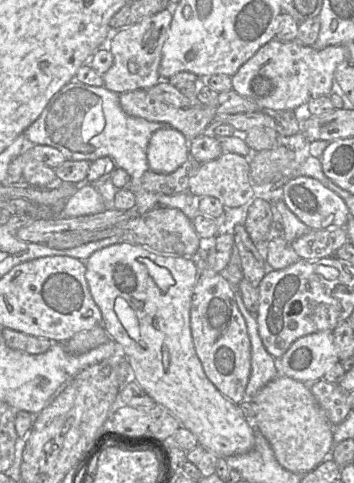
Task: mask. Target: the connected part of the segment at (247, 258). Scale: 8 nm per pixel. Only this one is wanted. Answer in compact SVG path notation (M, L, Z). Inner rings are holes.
M236 225L233 228L233 235L241 259L244 278L252 287L258 288L264 276L274 269L264 260L254 242L250 242L244 225Z

